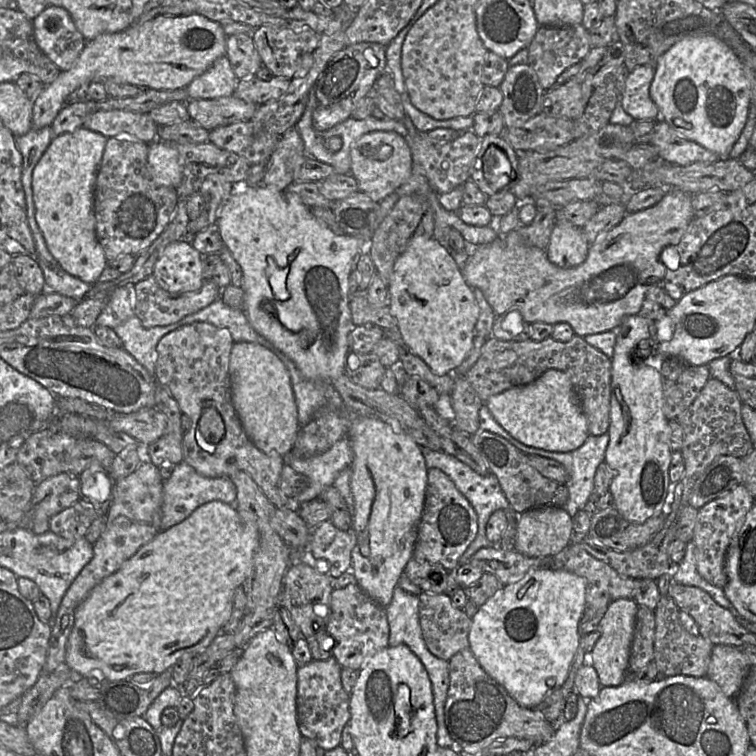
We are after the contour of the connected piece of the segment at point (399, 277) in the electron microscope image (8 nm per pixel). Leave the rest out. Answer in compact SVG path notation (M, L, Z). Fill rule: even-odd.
M413 237L394 263L388 291L390 313L397 320L396 331L402 340L433 373L439 376L452 374L473 347L479 309L472 287L466 283L450 252L433 237Z

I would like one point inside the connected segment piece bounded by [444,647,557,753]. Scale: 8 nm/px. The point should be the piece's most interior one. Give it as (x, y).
(478, 710)

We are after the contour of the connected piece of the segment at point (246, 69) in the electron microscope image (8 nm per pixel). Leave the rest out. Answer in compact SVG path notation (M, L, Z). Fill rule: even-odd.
M234 34L226 39L226 56L237 79L256 75L262 66L251 34Z

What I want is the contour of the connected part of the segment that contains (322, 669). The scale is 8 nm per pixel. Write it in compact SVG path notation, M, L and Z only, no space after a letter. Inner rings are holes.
M334 656L326 660L312 659L305 665L299 665L297 670L297 718L302 737L313 740L324 749L332 749L341 744L342 731L350 720L350 693L348 693L341 681L342 666Z

